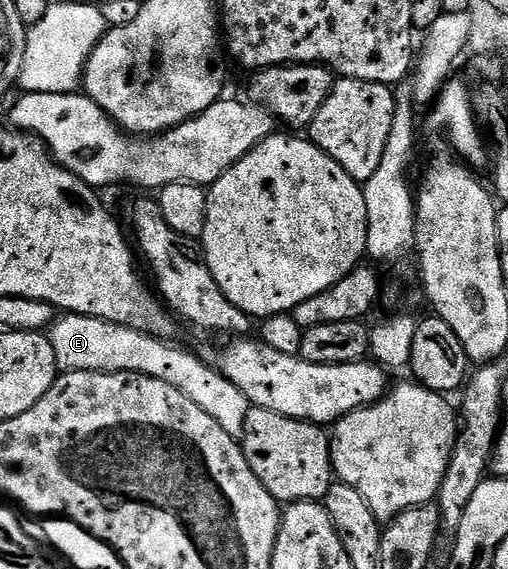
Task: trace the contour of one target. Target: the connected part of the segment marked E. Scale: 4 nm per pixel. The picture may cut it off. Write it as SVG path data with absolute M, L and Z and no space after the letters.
M70 313L59 317L51 325L48 335L61 373L132 372L168 382L192 399L205 413L211 414L234 439L242 438L244 422L252 407L247 396L215 367L209 367L188 351L176 348L169 341L150 336L146 332L134 331L130 327L104 319Z

